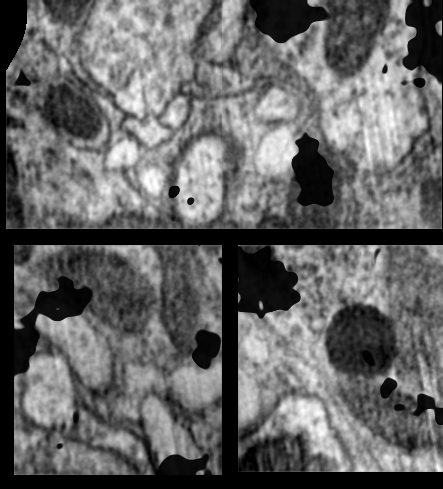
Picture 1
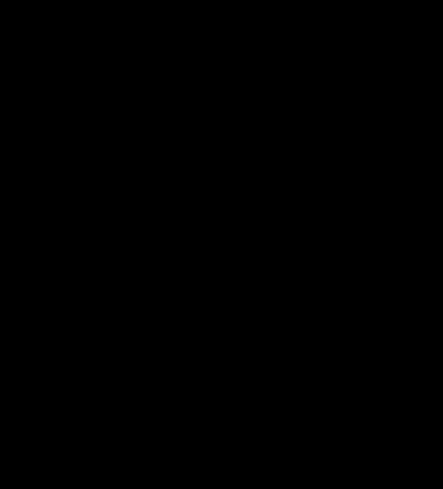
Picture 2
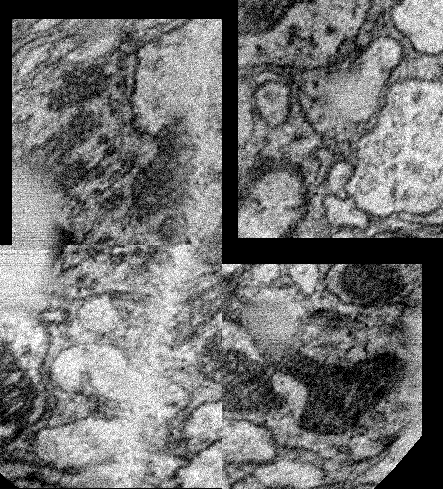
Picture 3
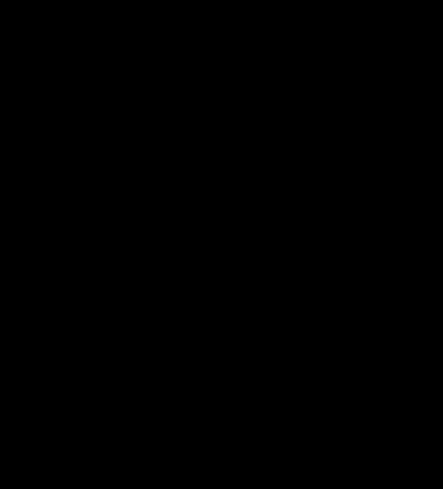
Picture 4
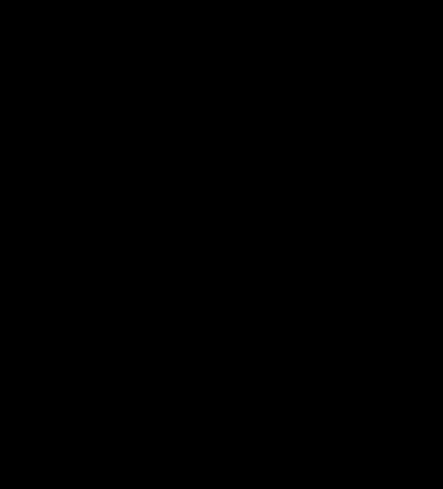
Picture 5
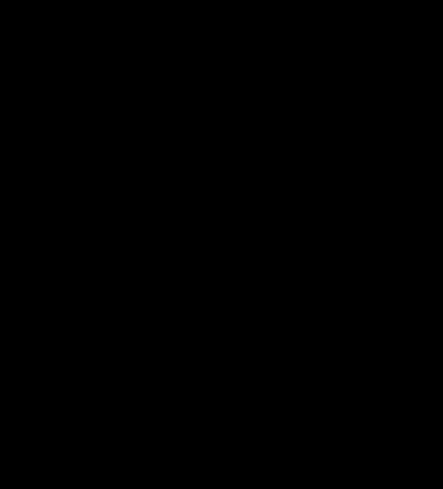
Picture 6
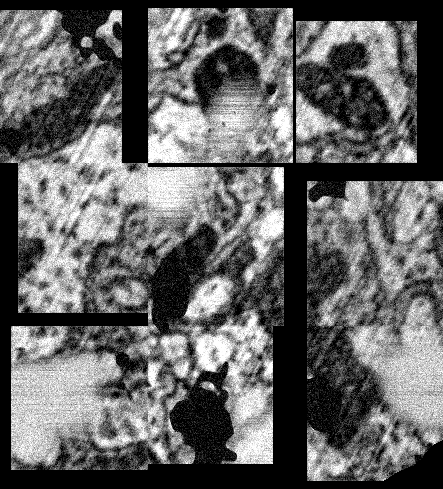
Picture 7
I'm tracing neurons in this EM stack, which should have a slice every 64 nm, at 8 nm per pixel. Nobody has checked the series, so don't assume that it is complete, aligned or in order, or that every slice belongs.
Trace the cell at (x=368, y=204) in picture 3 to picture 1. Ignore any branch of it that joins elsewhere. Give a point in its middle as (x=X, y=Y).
(x=138, y=44)

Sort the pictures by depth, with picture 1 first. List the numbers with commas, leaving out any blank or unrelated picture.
1, 3, 7

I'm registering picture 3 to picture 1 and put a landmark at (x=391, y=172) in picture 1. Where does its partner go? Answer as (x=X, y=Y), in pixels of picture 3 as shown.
(x=132, y=104)

